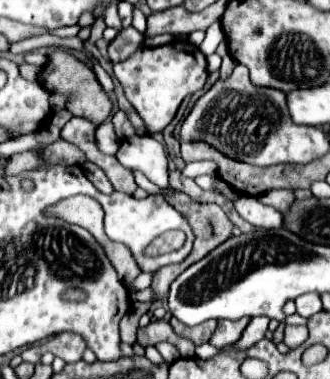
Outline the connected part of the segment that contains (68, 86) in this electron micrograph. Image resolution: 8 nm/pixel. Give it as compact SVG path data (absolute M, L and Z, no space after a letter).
M57 51L49 57L49 63L45 65L45 69L39 75L39 81L43 87L47 87L51 93L69 93L73 95L67 103L67 111L75 117L85 117L91 123L99 125L103 123L109 115L111 115L111 99L107 95L107 91L101 87L101 83L97 81L95 73L91 67L87 67L85 63L81 63L79 59L75 59L71 53L65 51Z

